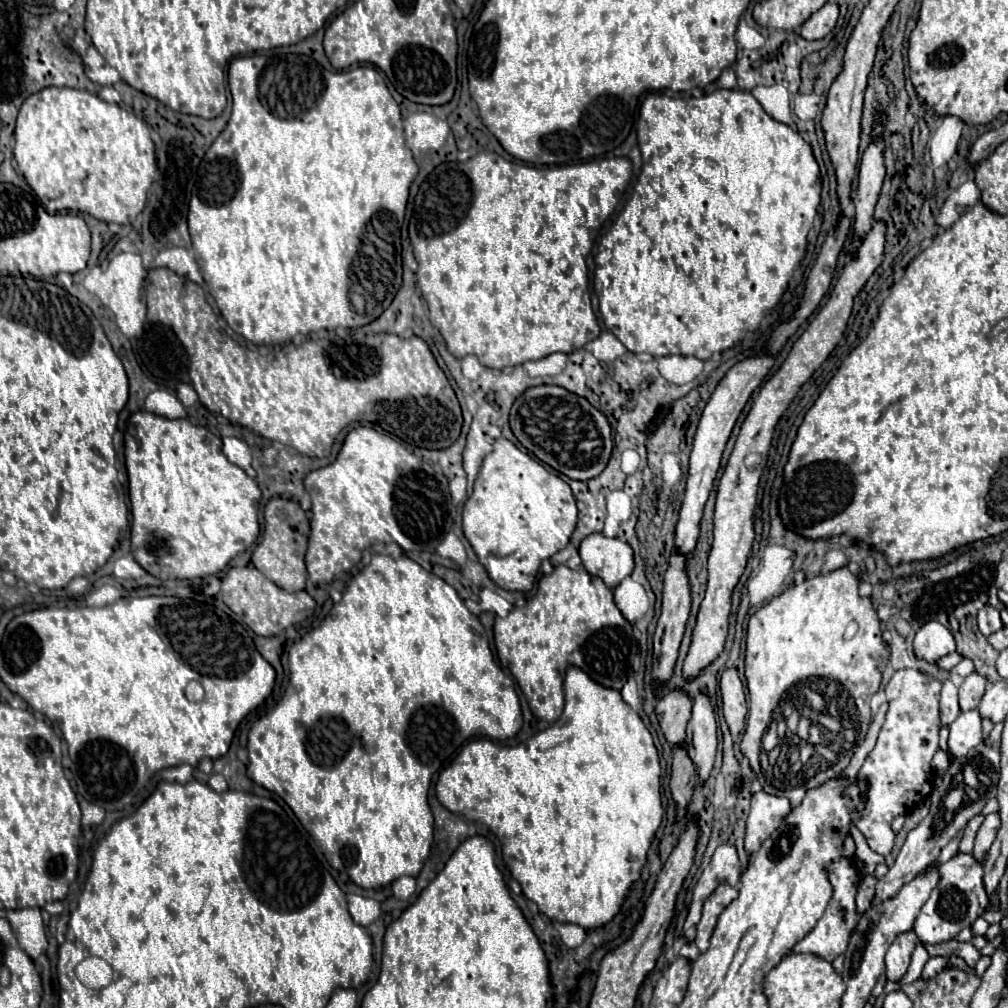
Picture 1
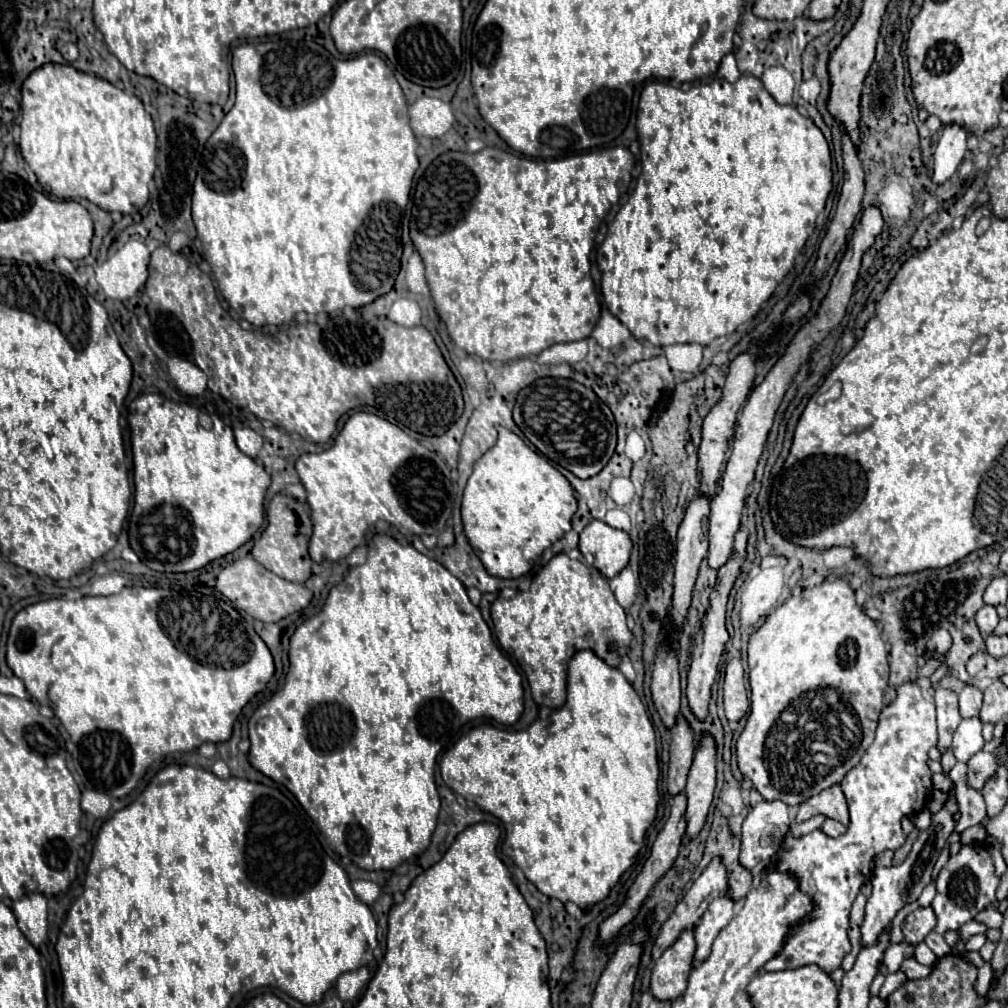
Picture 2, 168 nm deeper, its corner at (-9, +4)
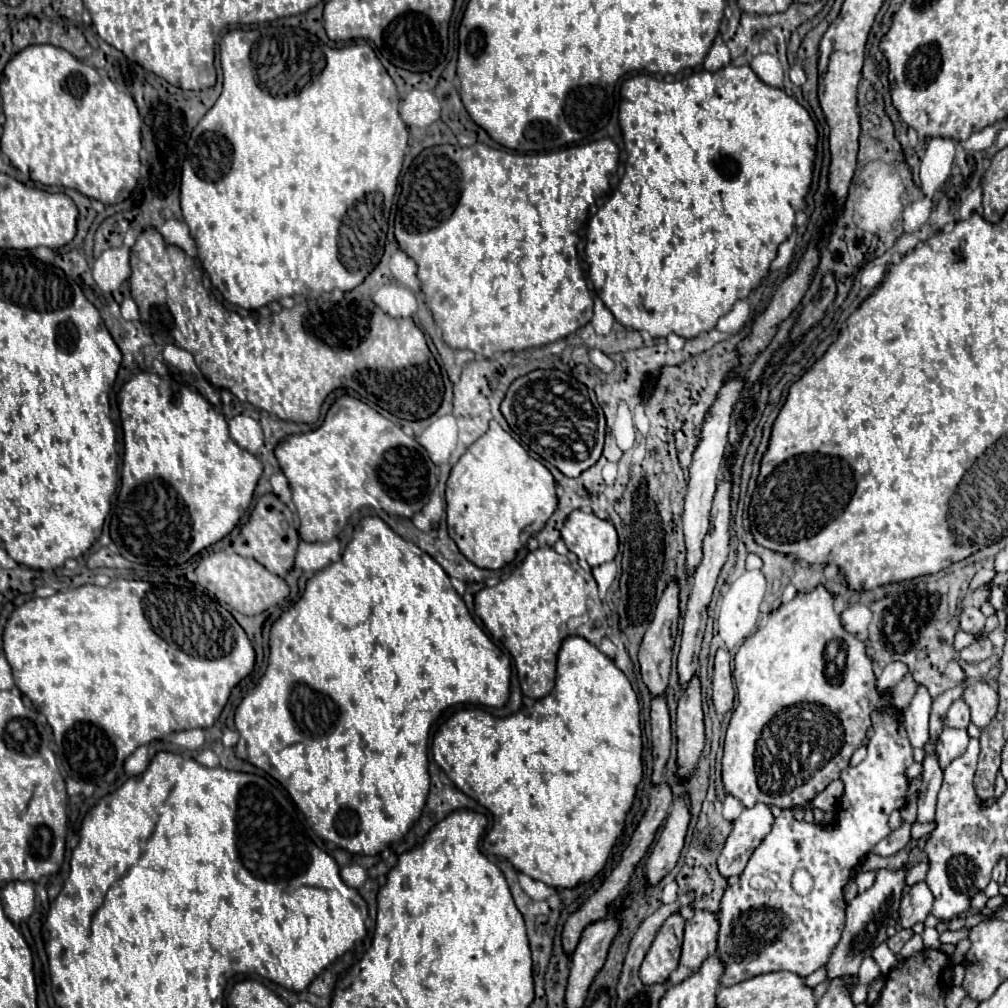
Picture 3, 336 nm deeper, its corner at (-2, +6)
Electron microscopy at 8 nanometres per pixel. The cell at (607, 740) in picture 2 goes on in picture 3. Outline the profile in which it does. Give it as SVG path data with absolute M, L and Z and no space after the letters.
M568 636L562 642L562 648L558 652L558 672L556 672L556 686L554 690L540 698L530 710L522 708L516 714L508 718L496 718L490 712L484 712L482 708L466 708L458 710L448 718L448 722L436 732L434 742L432 742L432 754L438 766L446 772L446 776L456 784L458 790L462 790L466 796L474 798L480 806L484 806L492 816L494 816L494 826L490 834L484 836L484 850L506 858L518 872L528 874L534 880L544 882L546 886L564 890L564 888L574 888L586 880L592 880L608 862L610 852L618 840L618 836L624 832L624 822L626 814L632 808L636 788L642 780L642 728L640 728L640 708L638 708L638 698L628 682L628 678L622 674L622 670L608 658L604 656L596 646L592 646L588 640L580 636Z

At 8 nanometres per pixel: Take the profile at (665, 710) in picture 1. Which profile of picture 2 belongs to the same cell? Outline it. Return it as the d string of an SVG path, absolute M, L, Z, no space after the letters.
M685 718L677 720L675 728L671 728L669 754L671 754L671 760L669 760L669 774L667 774L667 790L671 796L677 796L685 790L687 774L689 774L693 754L695 754L693 732Z

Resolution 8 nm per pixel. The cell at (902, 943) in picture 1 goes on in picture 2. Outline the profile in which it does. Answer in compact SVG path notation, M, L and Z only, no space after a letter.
M931 906L917 908L915 912L907 914L907 918L905 918L903 926L901 926L903 934L905 934L905 940L911 942L913 946L917 946L935 928L935 922L937 922L937 918L935 918Z

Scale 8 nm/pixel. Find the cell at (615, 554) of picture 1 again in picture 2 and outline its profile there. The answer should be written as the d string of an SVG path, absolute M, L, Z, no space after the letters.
M591 520L579 534L579 550L583 554L585 548L589 548L593 556L593 566L603 576L613 578L627 566L633 544L627 532L611 528L601 520Z

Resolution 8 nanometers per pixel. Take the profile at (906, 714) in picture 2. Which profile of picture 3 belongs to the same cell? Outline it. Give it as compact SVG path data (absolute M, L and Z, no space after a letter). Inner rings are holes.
M880 708L874 710L872 730L874 734L866 746L868 756L858 766L848 766L840 774L840 780L844 782L844 796L834 830L828 832L821 824L798 822L794 820L792 810L784 810L776 818L772 832L750 856L750 862L746 864L740 878L736 878L726 888L720 902L720 932L718 932L718 954L726 964L726 974L722 976L724 986L732 986L752 976L778 970L788 970L806 978L830 960L832 950L836 948L842 936L846 920L844 888L854 876L854 870L860 864L860 860L880 840L892 834L892 830L888 828L890 814L906 806L906 792L908 792L906 770L910 768L914 758L912 758L912 744L902 726L902 714L898 710L896 712ZM796 870L808 870L814 880L812 892L806 896L800 896L792 890L792 874Z

